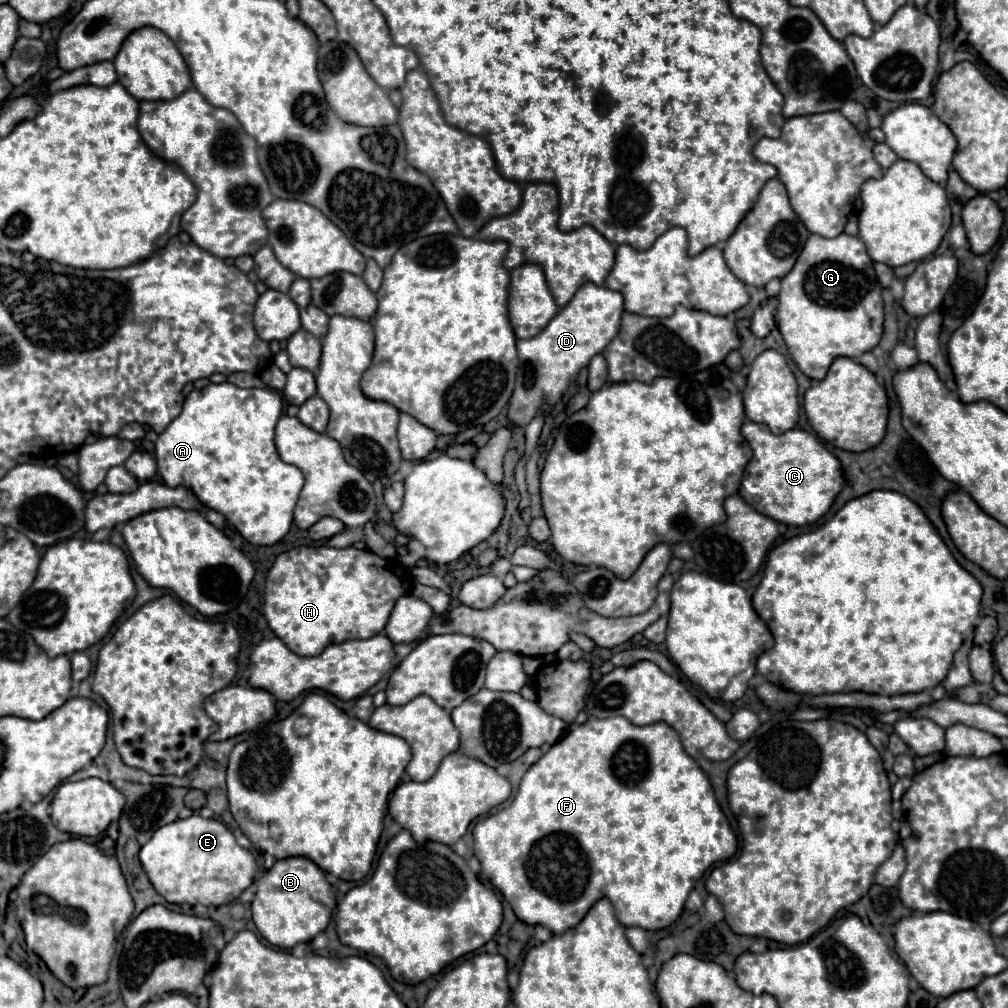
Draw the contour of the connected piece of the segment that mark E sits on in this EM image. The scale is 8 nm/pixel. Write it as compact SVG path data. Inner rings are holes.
M193 814L185 820L175 820L171 824L165 824L159 828L153 838L141 848L139 852L141 866L153 884L153 888L171 904L203 904L203 906L225 906L241 896L243 890L247 890L253 884L255 878L255 858L249 850L241 848L235 840L235 836L227 830L225 824L213 818L201 818L199 814Z

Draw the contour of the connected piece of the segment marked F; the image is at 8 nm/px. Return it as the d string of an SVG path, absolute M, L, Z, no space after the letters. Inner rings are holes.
M615 716L615 718L605 718L605 720L589 718L585 724L569 728L569 732L565 732L563 738L557 740L551 746L551 750L547 754L543 754L527 770L527 774L521 780L515 800L505 810L497 812L493 816L487 816L475 824L473 838L475 838L473 850L481 862L481 876L491 886L501 890L501 894L511 904L513 912L517 914L517 918L521 922L527 922L531 926L541 924L541 926L549 928L553 934L563 934L563 932L567 932L567 928L573 928L575 924L579 924L579 920L583 920L583 916L589 912L591 904L595 904L595 900L599 900L599 898L609 898L613 902L615 912L617 912L617 920L623 926L637 926L643 930L667 928L679 918L689 892L693 890L695 882L703 876L703 872L707 868L711 868L715 862L729 860L737 852L737 838L731 832L727 818L721 812L721 808L713 796L713 788L709 784L709 778L703 774L703 770L697 766L697 762L691 756L687 756L681 740L679 740L679 734L665 722L657 722L657 724L649 724L649 726L635 726L625 716Z

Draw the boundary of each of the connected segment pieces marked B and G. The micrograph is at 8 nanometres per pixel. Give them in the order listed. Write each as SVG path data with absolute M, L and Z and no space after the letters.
M285 858L277 860L271 870L257 884L253 900L253 922L259 934L273 946L291 950L301 942L313 940L323 932L331 920L335 908L335 894L325 878L325 872L309 858Z
M815 234L809 236L793 270L781 280L781 292L777 296L779 306L775 312L775 322L789 348L789 354L797 368L807 378L823 380L835 358L839 356L859 358L861 354L873 350L879 344L885 320L881 290L883 288L877 282L873 270L873 260L869 258L865 244L857 236L849 234L839 234L837 238L823 238Z

